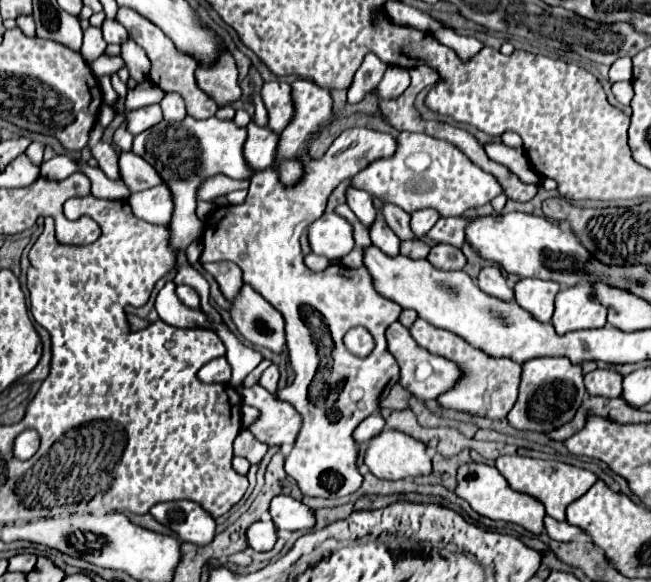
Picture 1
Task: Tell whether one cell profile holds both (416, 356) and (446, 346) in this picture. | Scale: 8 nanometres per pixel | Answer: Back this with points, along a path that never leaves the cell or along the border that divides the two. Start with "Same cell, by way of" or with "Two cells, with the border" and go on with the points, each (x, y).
Two cells, with the border (409, 328), (410, 335), (412, 335), (414, 341), (420, 347), (434, 355), (441, 355), (446, 359), (451, 359), (465, 371), (465, 375), (456, 385)

